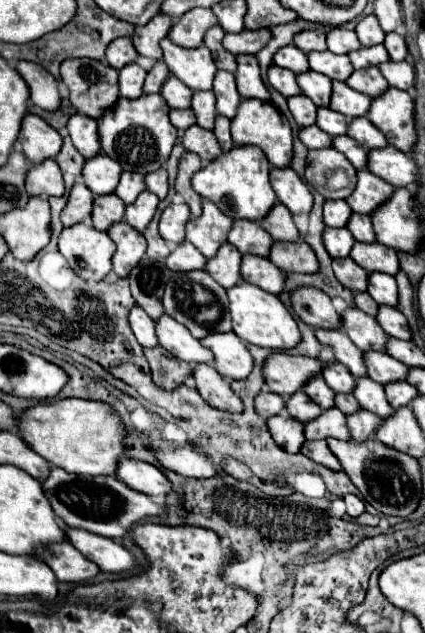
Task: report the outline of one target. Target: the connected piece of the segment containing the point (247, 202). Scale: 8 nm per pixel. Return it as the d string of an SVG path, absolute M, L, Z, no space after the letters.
M235 146L223 152L193 176L193 188L199 196L211 200L223 214L233 220L261 220L275 206L277 198L269 184L269 160L257 146Z

